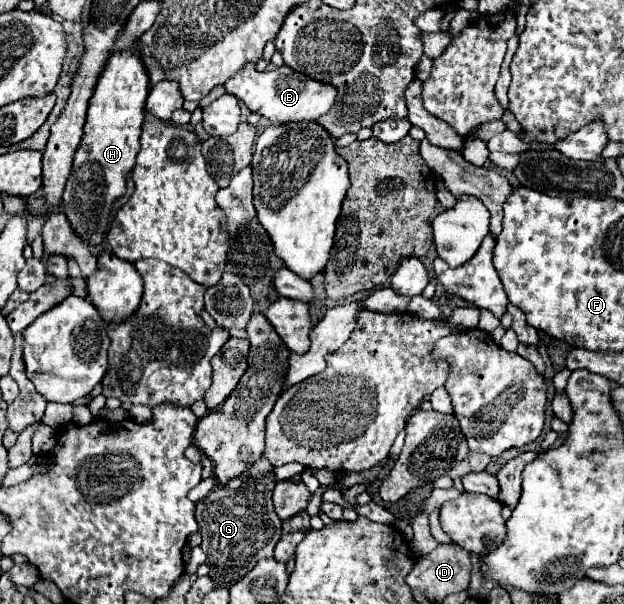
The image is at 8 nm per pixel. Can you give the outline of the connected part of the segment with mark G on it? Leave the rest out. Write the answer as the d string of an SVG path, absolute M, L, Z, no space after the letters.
M265 472L259 478L245 478L239 490L223 494L223 488L217 488L197 502L195 516L203 536L201 548L207 554L205 564L209 566L209 576L215 580L215 588L231 584L255 568L259 560L273 556L273 548L281 538L281 520L271 500L273 488L275 480Z

